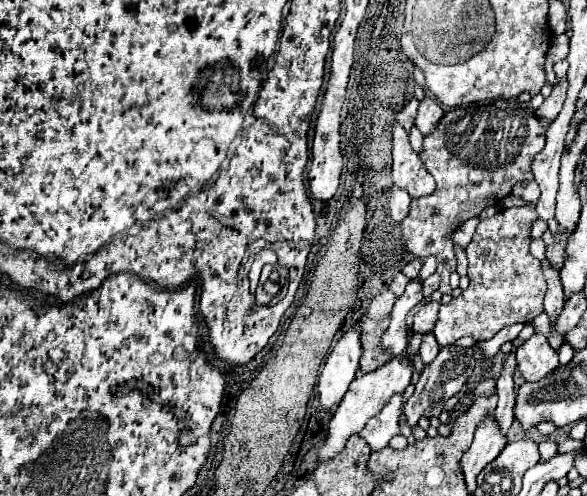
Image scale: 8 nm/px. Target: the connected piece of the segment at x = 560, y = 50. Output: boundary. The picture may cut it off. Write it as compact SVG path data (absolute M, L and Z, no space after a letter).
M565 34L554 35L545 62L546 80L548 80L550 84L556 84L556 74L554 74L553 70L555 60L566 57L568 51L569 38Z

